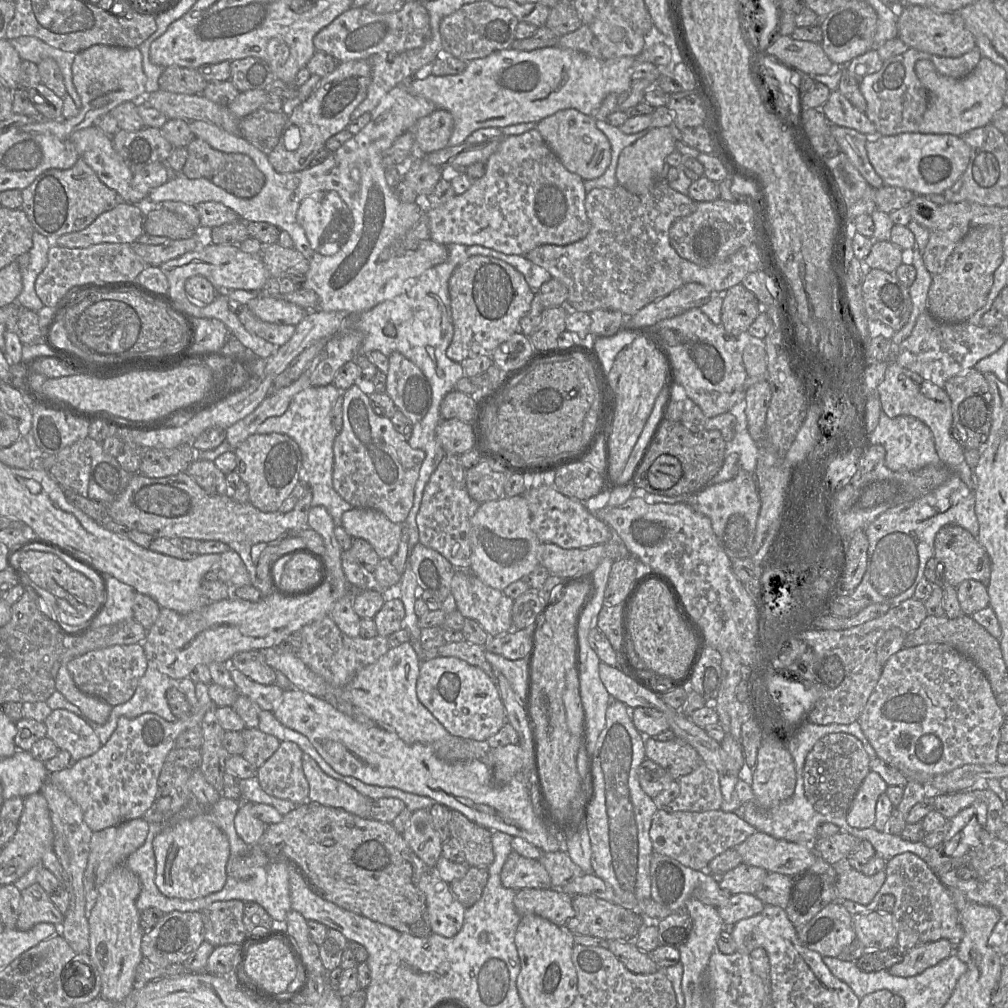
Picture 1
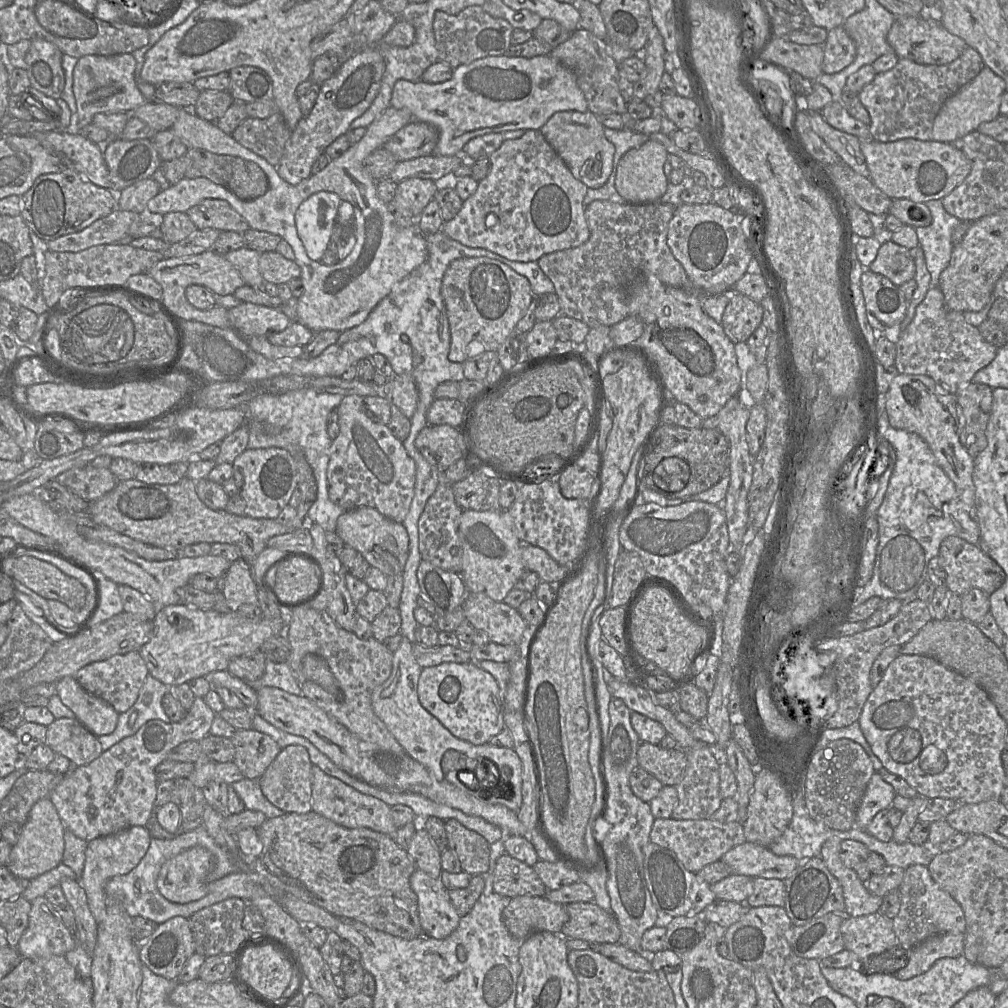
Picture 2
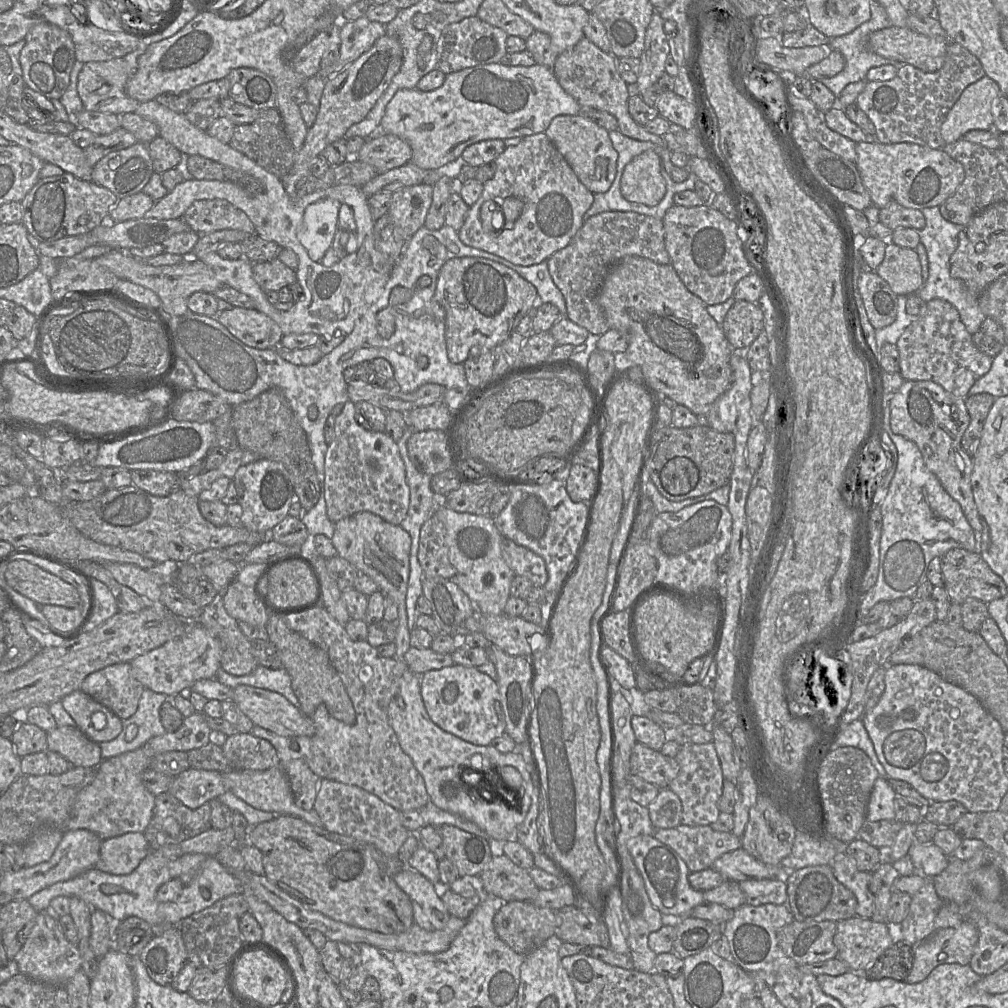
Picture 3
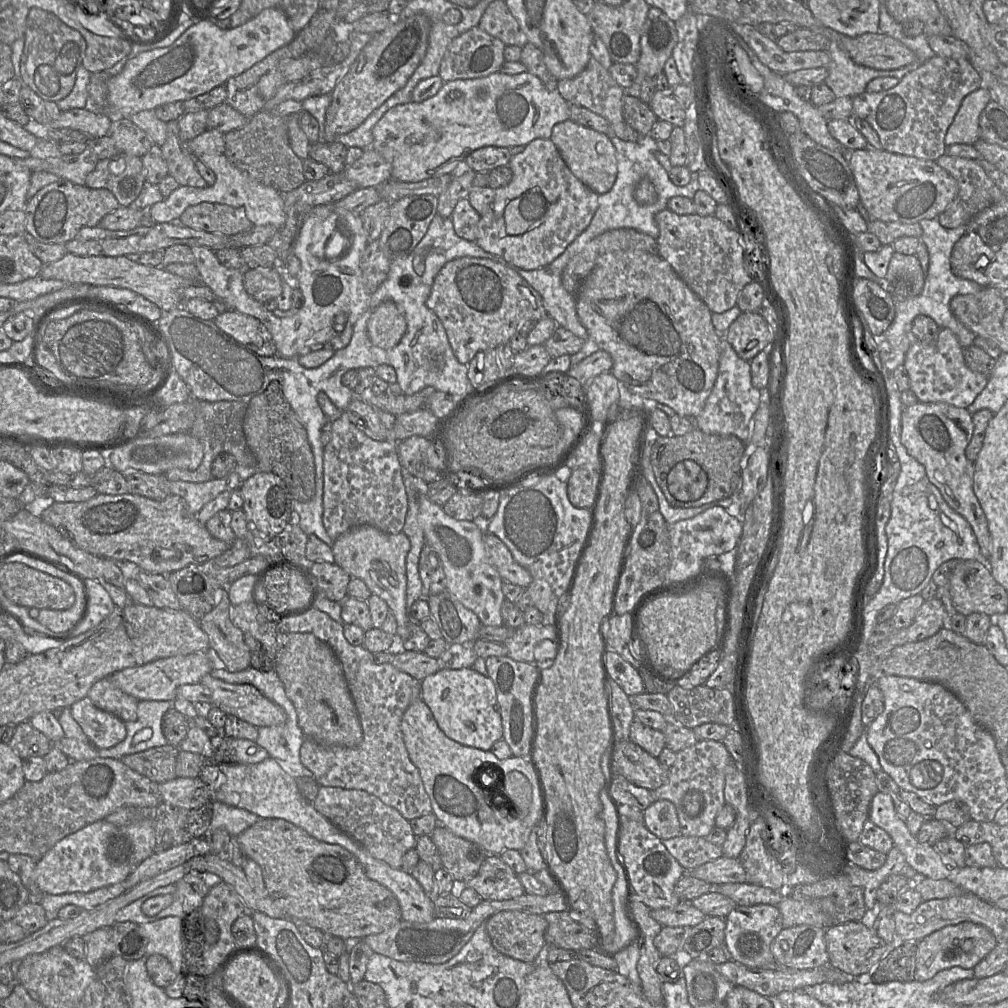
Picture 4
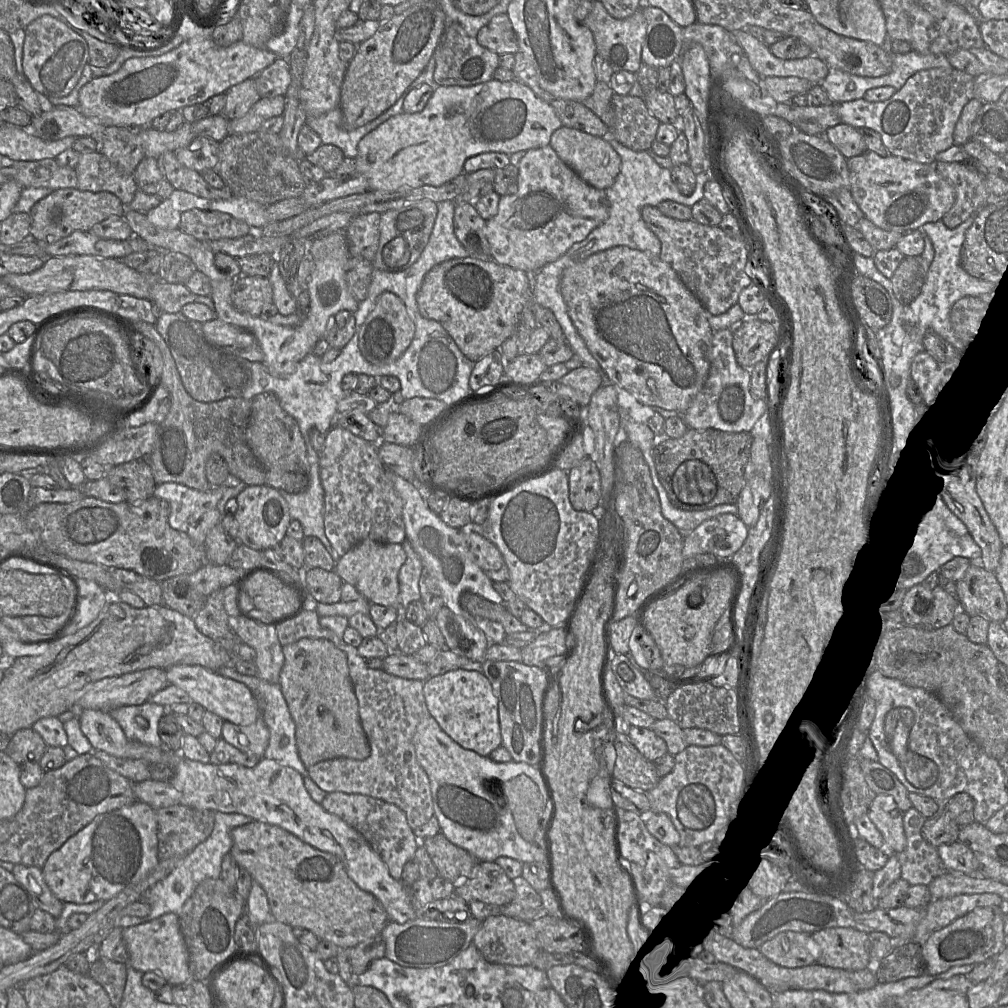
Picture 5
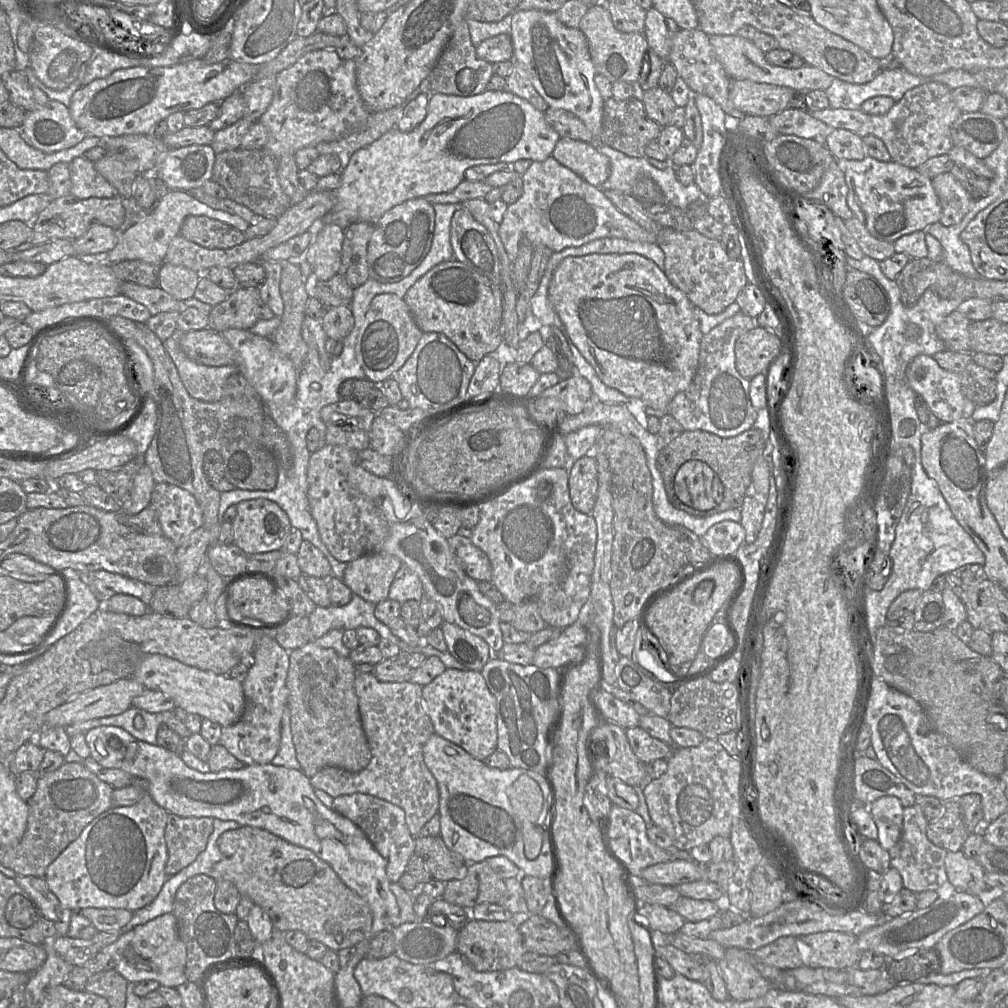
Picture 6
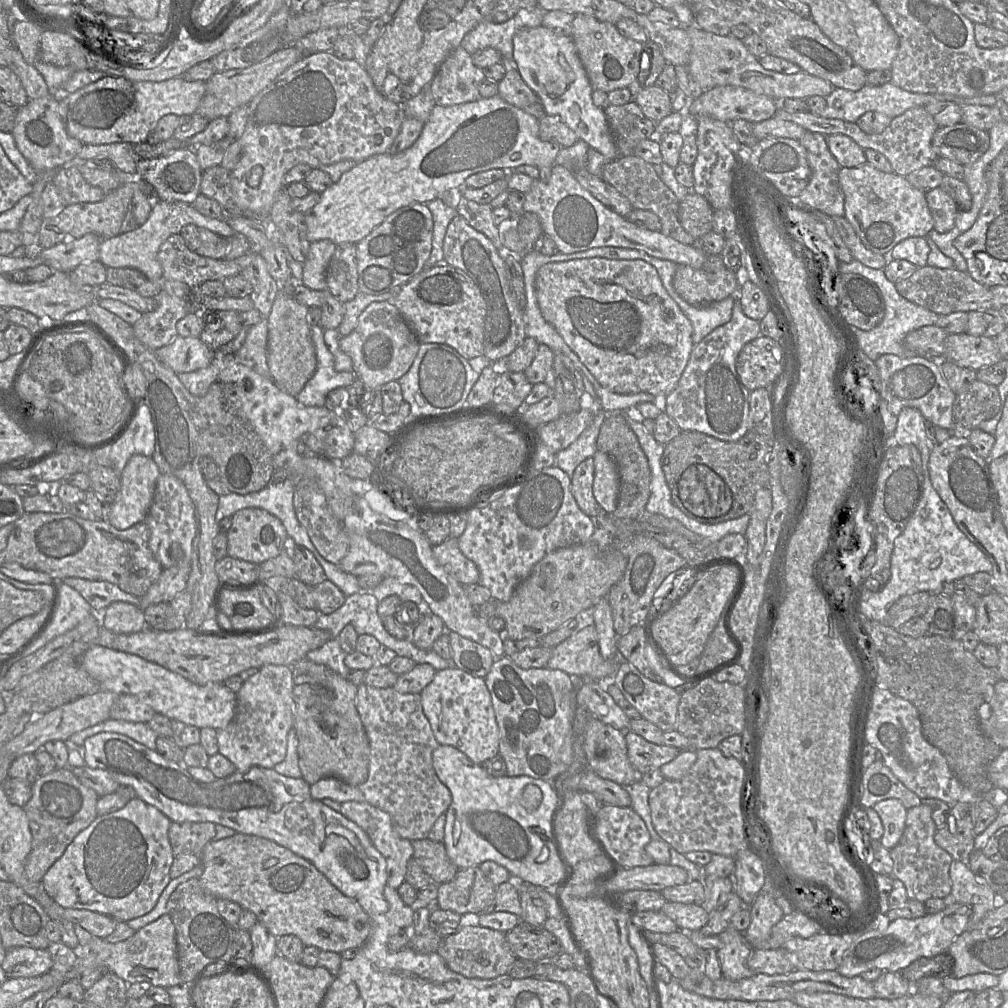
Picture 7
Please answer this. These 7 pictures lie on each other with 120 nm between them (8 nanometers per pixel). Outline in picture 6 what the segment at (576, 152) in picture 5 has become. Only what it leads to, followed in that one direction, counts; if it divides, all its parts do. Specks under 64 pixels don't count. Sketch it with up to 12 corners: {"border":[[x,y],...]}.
{"border":[[560,138],[552,156],[596,187],[611,171],[593,144]]}

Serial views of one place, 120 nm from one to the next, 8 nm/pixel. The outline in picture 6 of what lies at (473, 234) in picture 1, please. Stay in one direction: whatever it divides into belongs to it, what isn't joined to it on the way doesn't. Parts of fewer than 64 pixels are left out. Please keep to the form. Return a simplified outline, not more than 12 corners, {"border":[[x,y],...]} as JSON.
{"border":[[533,161],[499,235],[553,252],[606,237],[657,243],[602,188]]}

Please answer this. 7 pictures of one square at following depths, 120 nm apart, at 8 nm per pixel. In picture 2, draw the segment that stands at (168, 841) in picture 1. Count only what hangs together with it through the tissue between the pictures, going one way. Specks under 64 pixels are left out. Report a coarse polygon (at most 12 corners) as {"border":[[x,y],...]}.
{"border":[[193,847],[168,860],[156,886],[187,904],[208,893],[213,854]]}

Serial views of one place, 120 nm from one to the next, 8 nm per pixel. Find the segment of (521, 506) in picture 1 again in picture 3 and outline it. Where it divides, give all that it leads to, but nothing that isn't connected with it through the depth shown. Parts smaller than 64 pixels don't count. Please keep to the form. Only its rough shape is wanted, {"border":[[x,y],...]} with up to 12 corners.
{"border":[[437,506],[455,581],[481,615],[521,617],[494,517]]}

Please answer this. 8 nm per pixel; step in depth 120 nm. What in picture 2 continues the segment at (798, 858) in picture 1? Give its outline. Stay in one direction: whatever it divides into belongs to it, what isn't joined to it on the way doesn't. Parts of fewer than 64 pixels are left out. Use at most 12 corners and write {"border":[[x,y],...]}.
{"border":[[747,841],[720,860],[732,874],[780,880],[801,863]]}

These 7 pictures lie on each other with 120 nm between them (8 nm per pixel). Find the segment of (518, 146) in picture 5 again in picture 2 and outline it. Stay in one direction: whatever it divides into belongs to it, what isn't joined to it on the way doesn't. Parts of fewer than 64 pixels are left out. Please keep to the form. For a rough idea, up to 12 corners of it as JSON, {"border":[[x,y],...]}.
{"border":[[551,55],[485,57],[390,105],[435,127],[432,155],[588,111]]}

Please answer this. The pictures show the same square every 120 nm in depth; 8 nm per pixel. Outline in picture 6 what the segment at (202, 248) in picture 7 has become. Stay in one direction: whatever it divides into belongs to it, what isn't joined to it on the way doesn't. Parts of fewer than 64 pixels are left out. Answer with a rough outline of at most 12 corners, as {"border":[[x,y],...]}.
{"border":[[203,215],[186,216],[179,234],[210,249],[246,241],[244,232]]}

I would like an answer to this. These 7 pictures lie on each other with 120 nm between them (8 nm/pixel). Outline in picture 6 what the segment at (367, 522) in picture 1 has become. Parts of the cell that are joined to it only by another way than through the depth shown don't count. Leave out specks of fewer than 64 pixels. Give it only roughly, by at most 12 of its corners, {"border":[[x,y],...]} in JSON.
{"border":[[375,551],[349,562],[342,581],[378,604],[402,562]]}

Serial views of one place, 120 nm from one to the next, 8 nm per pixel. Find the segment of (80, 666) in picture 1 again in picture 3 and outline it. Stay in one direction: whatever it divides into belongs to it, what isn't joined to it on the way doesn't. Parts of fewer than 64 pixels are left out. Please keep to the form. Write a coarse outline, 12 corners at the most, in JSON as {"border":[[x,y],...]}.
{"border":[[129,663],[89,674],[80,689],[123,720],[145,688]]}

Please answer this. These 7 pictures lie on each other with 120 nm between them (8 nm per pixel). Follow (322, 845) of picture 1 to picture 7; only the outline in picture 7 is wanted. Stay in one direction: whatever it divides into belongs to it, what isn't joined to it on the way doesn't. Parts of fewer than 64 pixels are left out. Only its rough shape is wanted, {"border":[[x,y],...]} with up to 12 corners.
{"border":[[235,833],[201,855],[203,888],[275,937],[341,954],[370,917],[310,861]]}

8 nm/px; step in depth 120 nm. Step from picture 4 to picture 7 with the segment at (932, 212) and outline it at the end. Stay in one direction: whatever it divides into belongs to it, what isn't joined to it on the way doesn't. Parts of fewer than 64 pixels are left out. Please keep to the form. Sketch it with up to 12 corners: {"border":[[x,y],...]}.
{"border":[[867,162],[841,168],[844,217],[891,254],[934,228],[926,193]]}

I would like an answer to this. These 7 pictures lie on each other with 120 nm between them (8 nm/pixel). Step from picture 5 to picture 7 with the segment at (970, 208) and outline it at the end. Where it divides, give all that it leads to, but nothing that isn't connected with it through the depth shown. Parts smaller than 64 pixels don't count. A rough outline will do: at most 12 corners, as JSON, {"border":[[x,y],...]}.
{"border":[[937,187],[926,193],[941,234],[952,230],[959,213],[953,198]]}

